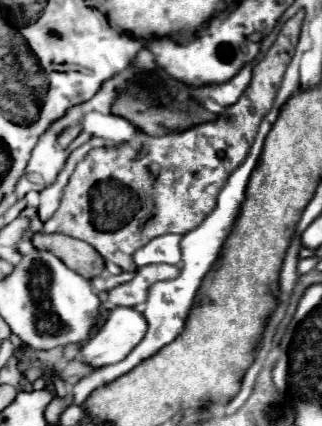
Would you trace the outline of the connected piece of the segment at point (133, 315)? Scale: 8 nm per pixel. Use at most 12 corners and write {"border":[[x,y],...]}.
{"border":[[134,307],[112,309],[82,345],[84,363],[122,361],[146,335]]}

